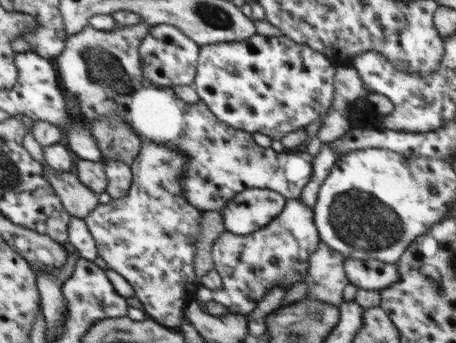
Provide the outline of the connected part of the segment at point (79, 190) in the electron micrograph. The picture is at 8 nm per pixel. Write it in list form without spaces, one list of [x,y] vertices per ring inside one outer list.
[[[42,161],[46,167],[46,176],[56,189],[61,203],[74,218],[86,219],[98,207],[98,197],[94,191],[83,184],[78,175],[70,171],[56,171]]]

